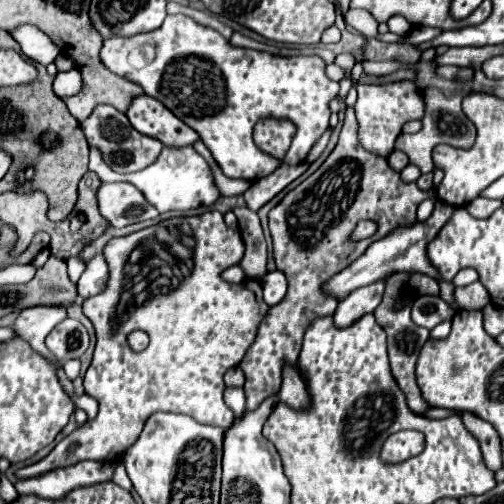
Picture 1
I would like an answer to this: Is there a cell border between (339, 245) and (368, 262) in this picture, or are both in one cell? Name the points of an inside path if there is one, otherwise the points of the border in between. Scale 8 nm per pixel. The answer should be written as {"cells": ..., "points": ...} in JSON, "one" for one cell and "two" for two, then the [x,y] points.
{"cells":"two","points":[[325,283],[334,274],[339,273],[339,271],[351,265],[353,261],[356,261],[375,241],[383,240],[394,232]]}

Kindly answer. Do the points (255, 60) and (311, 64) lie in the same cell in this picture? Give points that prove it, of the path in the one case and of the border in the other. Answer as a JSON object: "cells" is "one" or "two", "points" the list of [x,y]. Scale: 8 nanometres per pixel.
{"cells":"one","points":[[294,80]]}

